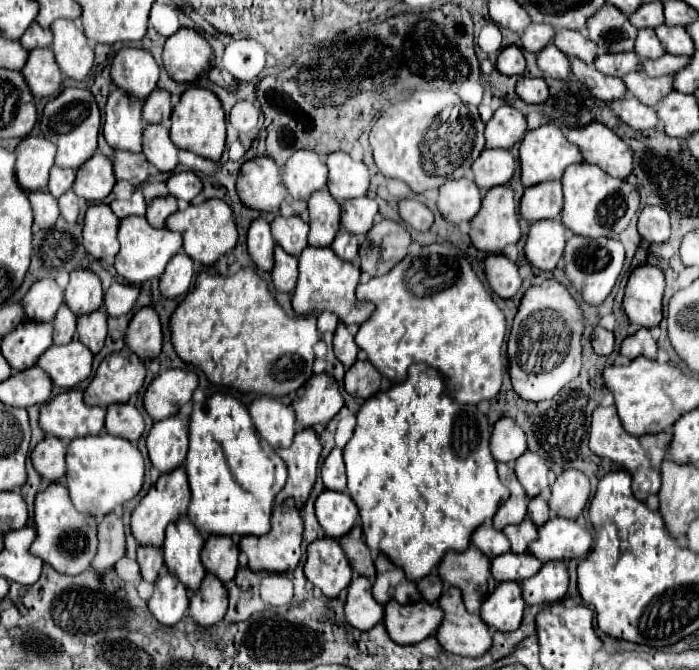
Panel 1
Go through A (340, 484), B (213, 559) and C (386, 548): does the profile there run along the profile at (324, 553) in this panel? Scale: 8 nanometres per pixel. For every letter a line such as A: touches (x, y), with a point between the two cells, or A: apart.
A: apart
B: apart
C: apart

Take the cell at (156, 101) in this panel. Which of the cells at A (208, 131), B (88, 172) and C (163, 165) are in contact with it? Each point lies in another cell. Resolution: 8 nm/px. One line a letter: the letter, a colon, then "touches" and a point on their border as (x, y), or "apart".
A: touches (171, 115)
B: apart
C: touches (157, 123)

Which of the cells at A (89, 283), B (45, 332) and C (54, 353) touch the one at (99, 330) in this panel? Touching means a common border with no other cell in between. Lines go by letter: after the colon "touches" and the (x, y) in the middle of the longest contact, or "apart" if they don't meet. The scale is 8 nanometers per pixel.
A: touches (90, 312)
B: apart
C: touches (85, 345)

